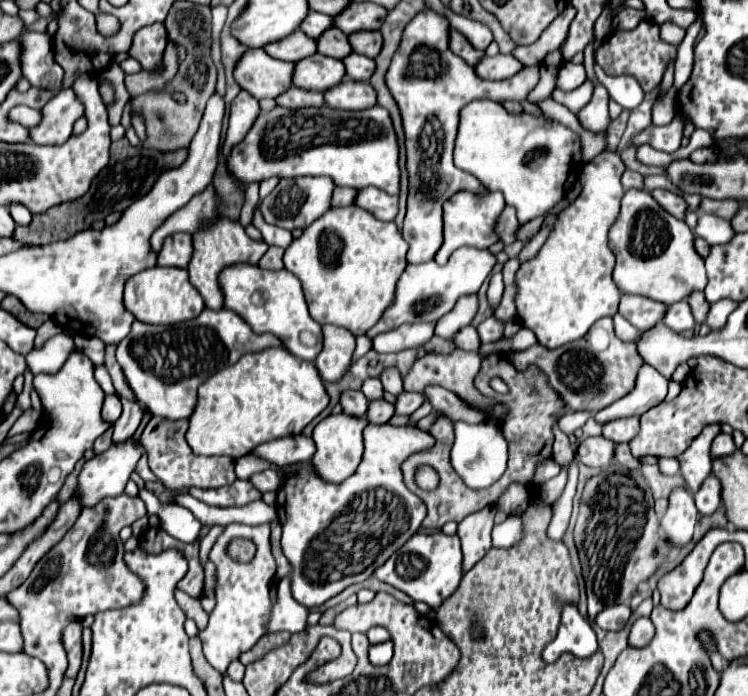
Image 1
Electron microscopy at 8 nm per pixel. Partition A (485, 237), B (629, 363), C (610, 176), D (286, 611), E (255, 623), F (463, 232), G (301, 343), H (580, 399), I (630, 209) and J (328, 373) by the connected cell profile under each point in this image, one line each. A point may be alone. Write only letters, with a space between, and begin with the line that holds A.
A F
B H
C
D
E
G
I
J

